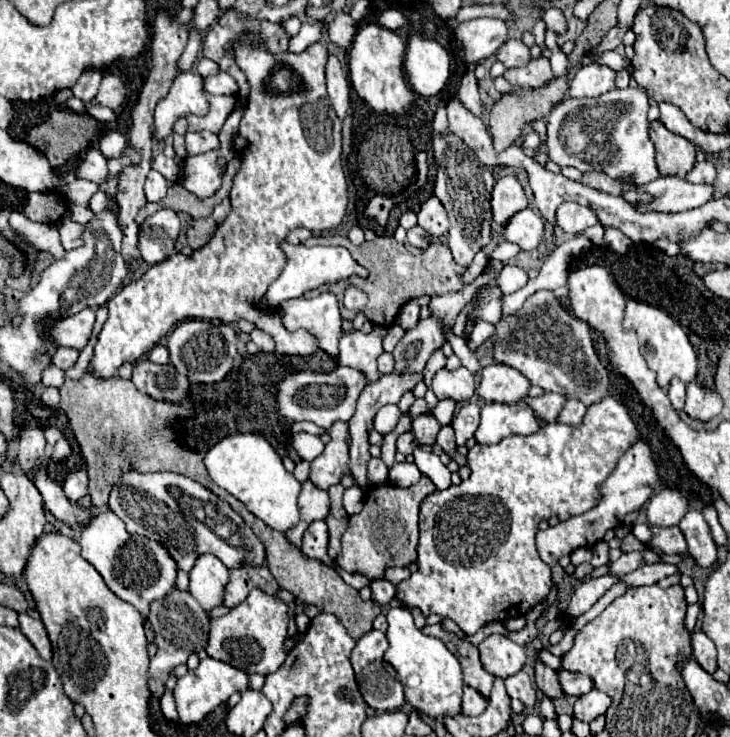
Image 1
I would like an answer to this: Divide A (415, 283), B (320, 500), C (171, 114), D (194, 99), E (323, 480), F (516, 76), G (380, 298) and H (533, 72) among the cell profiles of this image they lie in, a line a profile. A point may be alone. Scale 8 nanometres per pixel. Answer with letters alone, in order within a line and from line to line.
A G
B
C D
E
F H

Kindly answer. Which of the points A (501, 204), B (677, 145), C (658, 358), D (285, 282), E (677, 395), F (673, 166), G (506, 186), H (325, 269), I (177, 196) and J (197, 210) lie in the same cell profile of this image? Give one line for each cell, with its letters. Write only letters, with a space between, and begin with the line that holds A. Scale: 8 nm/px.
A G
B F
C
D H
E
I J

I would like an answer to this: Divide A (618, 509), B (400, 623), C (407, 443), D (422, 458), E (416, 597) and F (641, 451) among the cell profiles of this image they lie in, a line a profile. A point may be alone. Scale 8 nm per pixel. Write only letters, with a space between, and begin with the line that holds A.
A F
B
C
D
E

